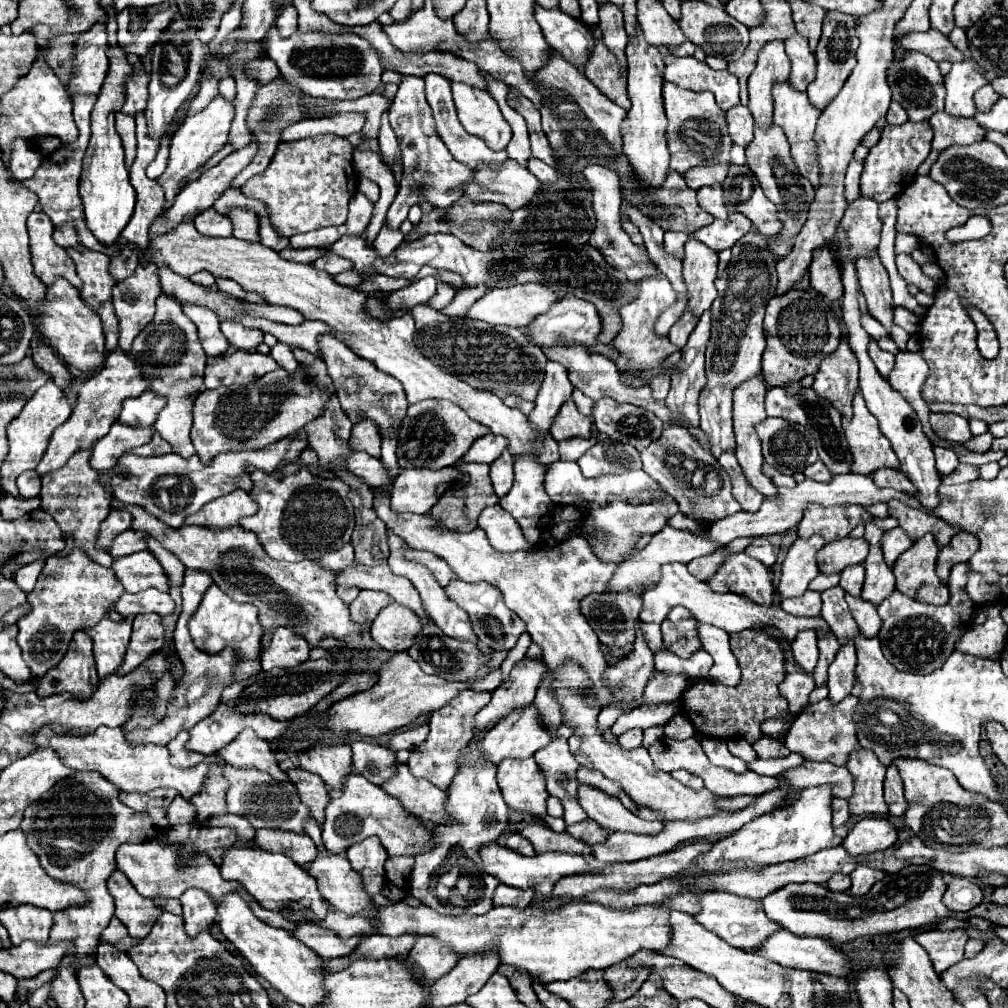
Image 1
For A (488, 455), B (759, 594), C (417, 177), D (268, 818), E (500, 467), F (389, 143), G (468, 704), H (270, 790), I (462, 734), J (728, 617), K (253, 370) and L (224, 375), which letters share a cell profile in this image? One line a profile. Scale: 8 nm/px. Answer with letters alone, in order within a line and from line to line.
A
B
C
D H
E
F
G I
J
K L

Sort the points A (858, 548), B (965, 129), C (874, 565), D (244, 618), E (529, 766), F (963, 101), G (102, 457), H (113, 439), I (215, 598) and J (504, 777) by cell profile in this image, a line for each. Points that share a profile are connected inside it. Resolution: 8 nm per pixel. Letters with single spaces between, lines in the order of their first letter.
A
B
C
D I
E J
F
G H

